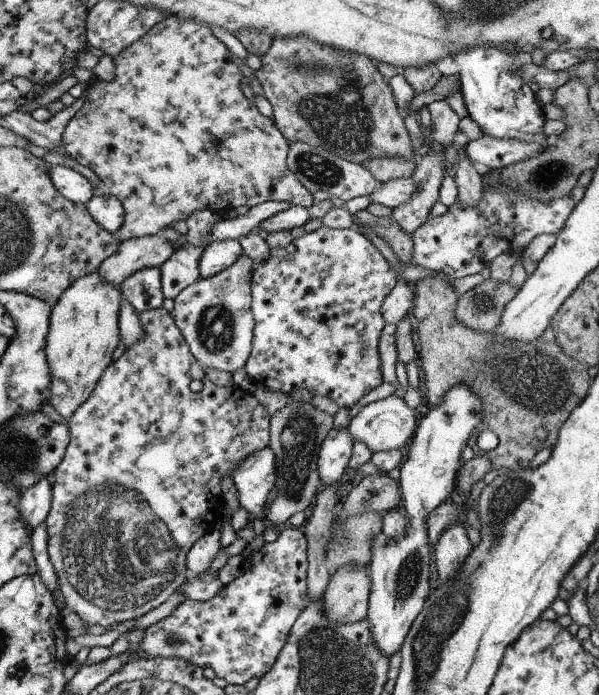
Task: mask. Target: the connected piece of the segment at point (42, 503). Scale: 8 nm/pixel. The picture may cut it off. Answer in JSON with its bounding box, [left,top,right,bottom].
[16,477,51,532]

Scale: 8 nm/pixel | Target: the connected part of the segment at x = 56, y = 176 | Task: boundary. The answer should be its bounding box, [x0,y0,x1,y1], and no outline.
[48,165,95,205]

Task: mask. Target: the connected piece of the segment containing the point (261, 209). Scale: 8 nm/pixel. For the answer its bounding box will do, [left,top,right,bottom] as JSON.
[208,201,289,243]

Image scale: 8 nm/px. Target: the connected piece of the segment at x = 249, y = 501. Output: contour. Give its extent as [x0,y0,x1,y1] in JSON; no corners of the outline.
[229,446,276,518]

